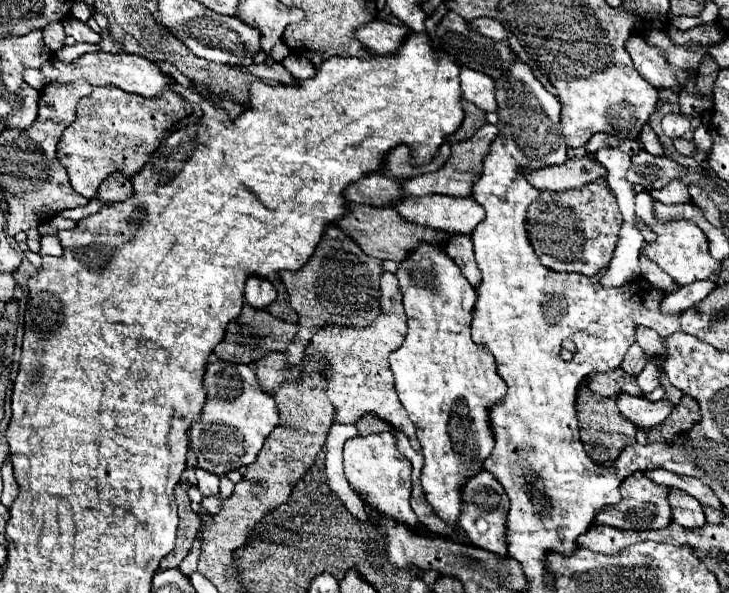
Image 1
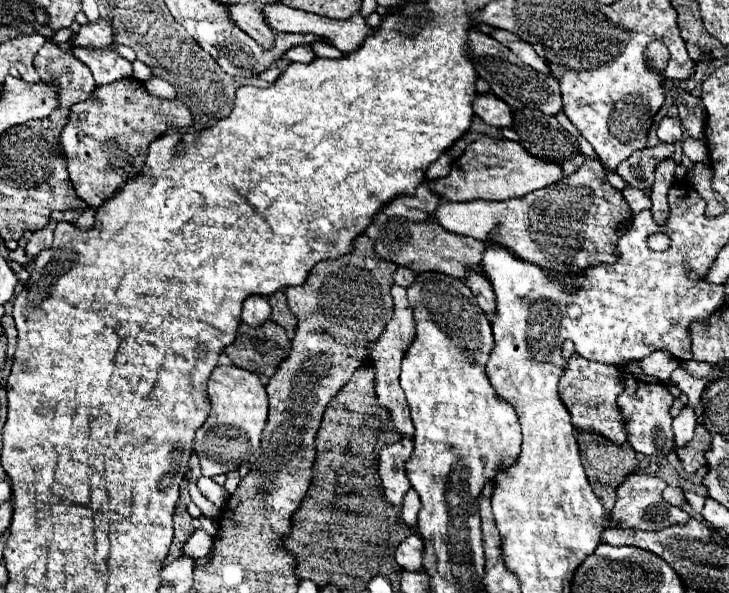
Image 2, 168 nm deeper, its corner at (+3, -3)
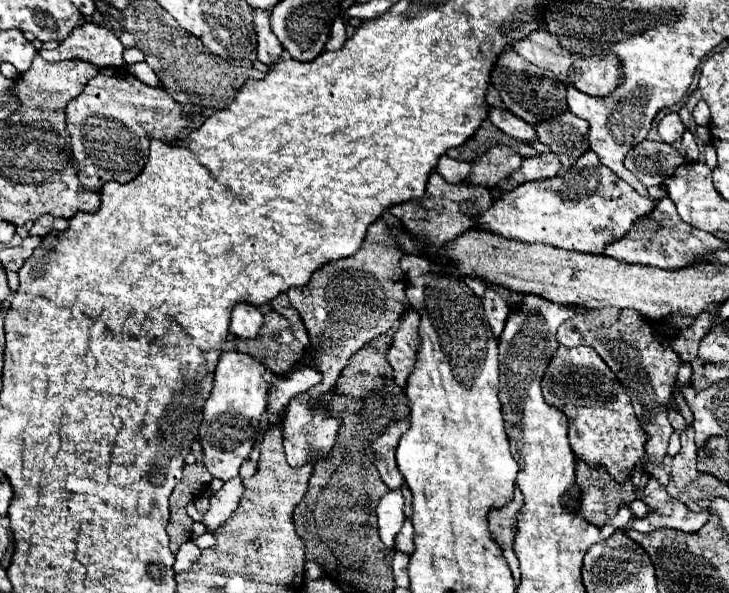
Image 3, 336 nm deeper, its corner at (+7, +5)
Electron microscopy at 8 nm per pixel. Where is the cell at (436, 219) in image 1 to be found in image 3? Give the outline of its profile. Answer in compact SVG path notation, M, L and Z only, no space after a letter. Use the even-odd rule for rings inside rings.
M588 150L564 176L526 182L520 188L506 192L502 200L494 200L492 208L478 216L478 224L488 226L490 232L506 238L600 254L606 244L624 238L640 218L652 212L654 206L656 200L638 196L632 186L614 176L610 168L600 164L598 156Z

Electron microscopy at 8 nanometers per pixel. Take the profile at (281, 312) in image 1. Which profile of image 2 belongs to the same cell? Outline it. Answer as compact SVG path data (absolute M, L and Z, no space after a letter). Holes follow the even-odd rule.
M280 290L280 292L272 294L272 296L268 298L268 302L270 302L270 306L272 306L272 320L274 320L276 324L280 324L280 326L286 330L286 334L292 338L292 336L294 336L294 328L296 328L296 316L290 312L290 308L288 308L288 304L286 304L284 292Z

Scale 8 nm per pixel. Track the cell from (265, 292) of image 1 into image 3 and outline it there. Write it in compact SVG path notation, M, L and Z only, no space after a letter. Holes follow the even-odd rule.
M240 302L234 312L232 312L232 320L230 320L230 336L236 338L252 338L258 334L262 326L262 310L250 304Z

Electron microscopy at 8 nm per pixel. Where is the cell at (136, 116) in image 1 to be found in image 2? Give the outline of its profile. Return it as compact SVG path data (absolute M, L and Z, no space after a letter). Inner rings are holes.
M124 78L124 80L116 80L112 84L106 86L96 86L92 96L84 102L78 102L70 108L70 116L68 122L62 130L60 142L66 154L66 162L68 162L68 172L70 172L70 182L76 190L76 194L88 204L98 208L100 204L104 204L104 200L108 200L108 196L114 196L122 184L126 184L128 176L136 176L142 170L148 146L152 140L176 130L176 128L186 128L192 124L192 116L190 110L184 106L184 102L180 100L164 100L158 98L154 94L150 94L146 90L146 86L136 80L136 78Z

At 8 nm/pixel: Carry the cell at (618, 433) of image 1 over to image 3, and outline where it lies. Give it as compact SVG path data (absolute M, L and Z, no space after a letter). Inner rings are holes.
M584 462L576 464L576 488L578 488L578 504L576 492L572 492L574 510L584 516L590 524L604 526L614 518L620 506L626 506L636 500L636 492L632 480L618 484L610 478L606 470L590 468Z

